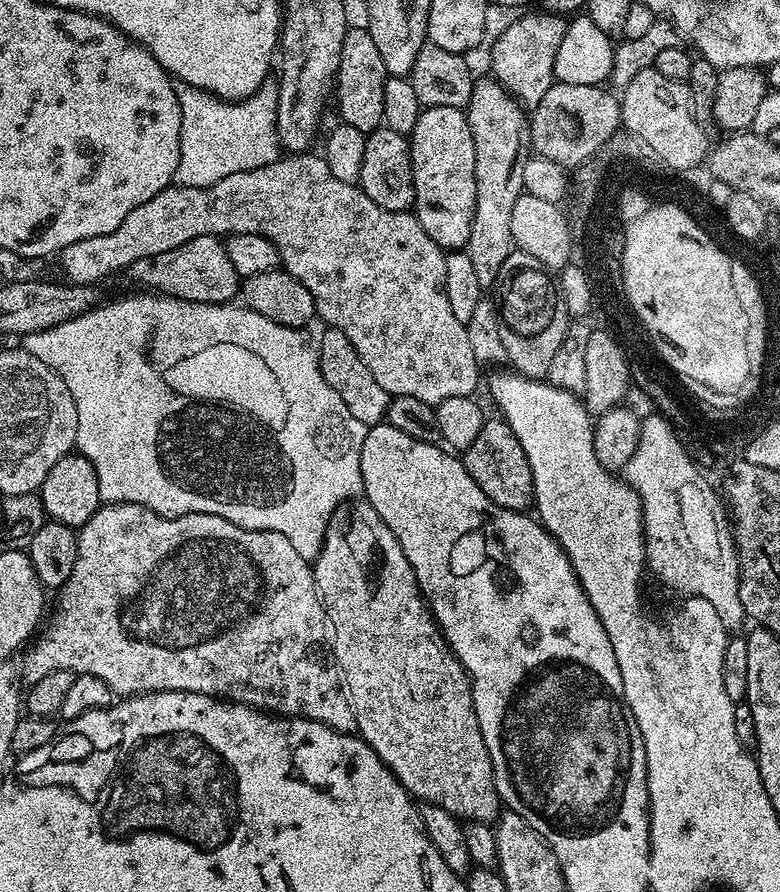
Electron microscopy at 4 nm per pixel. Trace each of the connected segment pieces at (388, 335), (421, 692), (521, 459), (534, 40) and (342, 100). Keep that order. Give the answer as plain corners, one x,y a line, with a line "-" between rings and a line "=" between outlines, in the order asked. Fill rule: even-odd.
288,154
283,158
278,158
273,164
238,174
230,174
226,178
214,182
208,188
170,186
154,198
150,198
150,202
138,206
138,210
130,210
130,214
126,214
126,218
122,218
122,226
118,226
118,230
114,230
110,234
86,238
82,242
74,242
70,246
60,249
58,259
60,259
60,268
64,271
63,279
70,284
99,285
103,276
112,276
119,268
131,269
132,264
142,258
157,256
166,250
174,250
199,236
223,237
225,234
238,232
257,232
276,247
283,271
289,272
295,280
302,282
302,286
306,286
306,290
310,292
316,303
316,316
319,319
324,319
323,323
327,327
342,330
342,334
346,334
346,338
350,338
350,346
354,346
354,350
358,350
358,358
362,358
362,362
366,362
366,370
370,370
370,374
374,374
378,386
382,386
382,390
386,390
389,397
409,396
435,406
441,404
446,398
472,396
475,393
476,383
480,380
482,368
476,361
473,347
470,346
466,325
458,322
458,318
454,318
454,314
450,310
450,302
446,298
446,290
444,289
446,282
445,253
430,238
430,234
426,234
426,230
422,230
422,226
411,211
391,212
390,210
382,210
382,206
370,202
370,198
360,187
334,178
334,174
330,174
330,166
324,161
323,155
312,155
=
378,518
371,519
356,520
345,532
329,531
324,538
324,545
320,547
320,552
316,555
312,569
312,577
316,579
316,592
320,595
320,602
324,606
324,614
327,623
330,625
330,648
334,653
334,664
338,672
338,667
340,667
341,673
339,672
339,675
342,677
342,684
346,689
348,702
352,705
352,716
356,720
356,732
361,740
364,740
376,751
378,758
388,767
389,772
400,781
400,785
417,801
424,804
437,804
445,808
451,816
455,816
464,822
488,824
500,816
502,801
492,777
492,759
486,750
482,730
478,726
478,714
474,710
474,702
472,701
472,682
461,666
460,659
448,647
437,621
434,619
421,593
420,586
416,582
416,571
410,566
406,554
402,554
402,546
398,542
398,538
394,538
392,531
381,520
=
502,418
485,419
482,430
478,430
478,438
470,442
468,449
462,453
464,468
474,478
474,482
498,506
511,512
524,512
534,504
532,494
532,467
526,458
526,450
522,450
522,442
510,430
=
544,15
548,16
518,17
497,38
496,45
492,48
491,75
528,110
536,108
538,102
542,102
542,94
546,94
546,90
554,83
554,62
558,46
562,46
562,38
569,26
569,21
563,15
=
349,27
346,38
342,38
340,65
334,81
334,98
336,94
339,119
345,124
354,126
354,130
365,134
381,127
384,122
386,82
389,78
386,62
382,62
382,54
378,51
378,45
368,33
367,27

